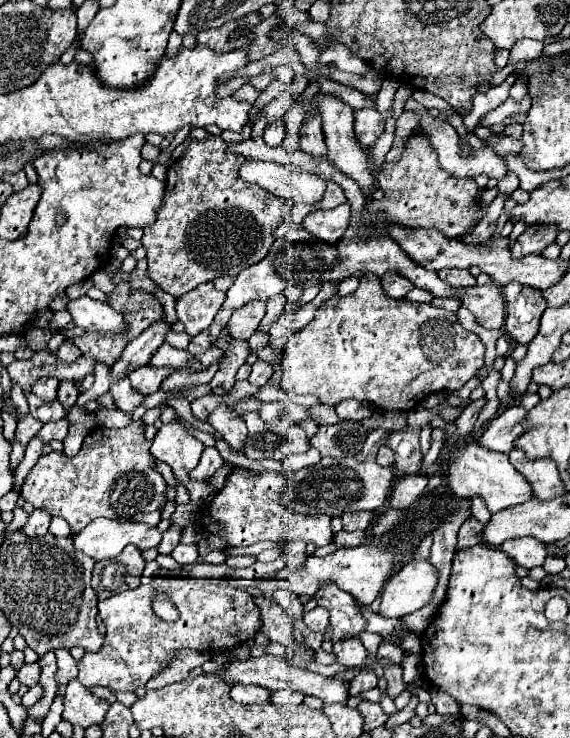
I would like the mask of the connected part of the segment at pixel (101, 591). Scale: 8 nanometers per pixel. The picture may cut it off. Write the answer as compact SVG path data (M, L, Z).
M127 546L119 556L105 558L95 562L91 586L97 592L99 600L119 594L127 588L135 588L133 584L139 584L145 568L145 560L141 552L135 546Z

